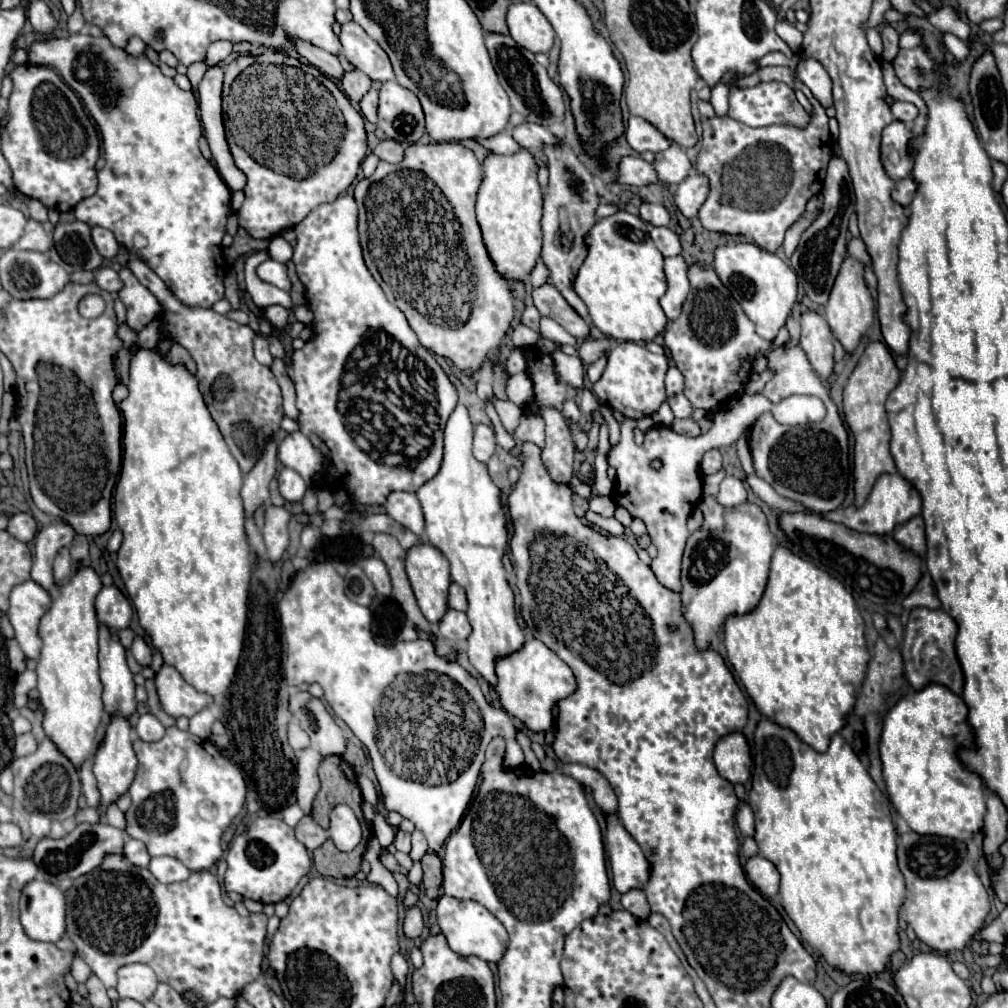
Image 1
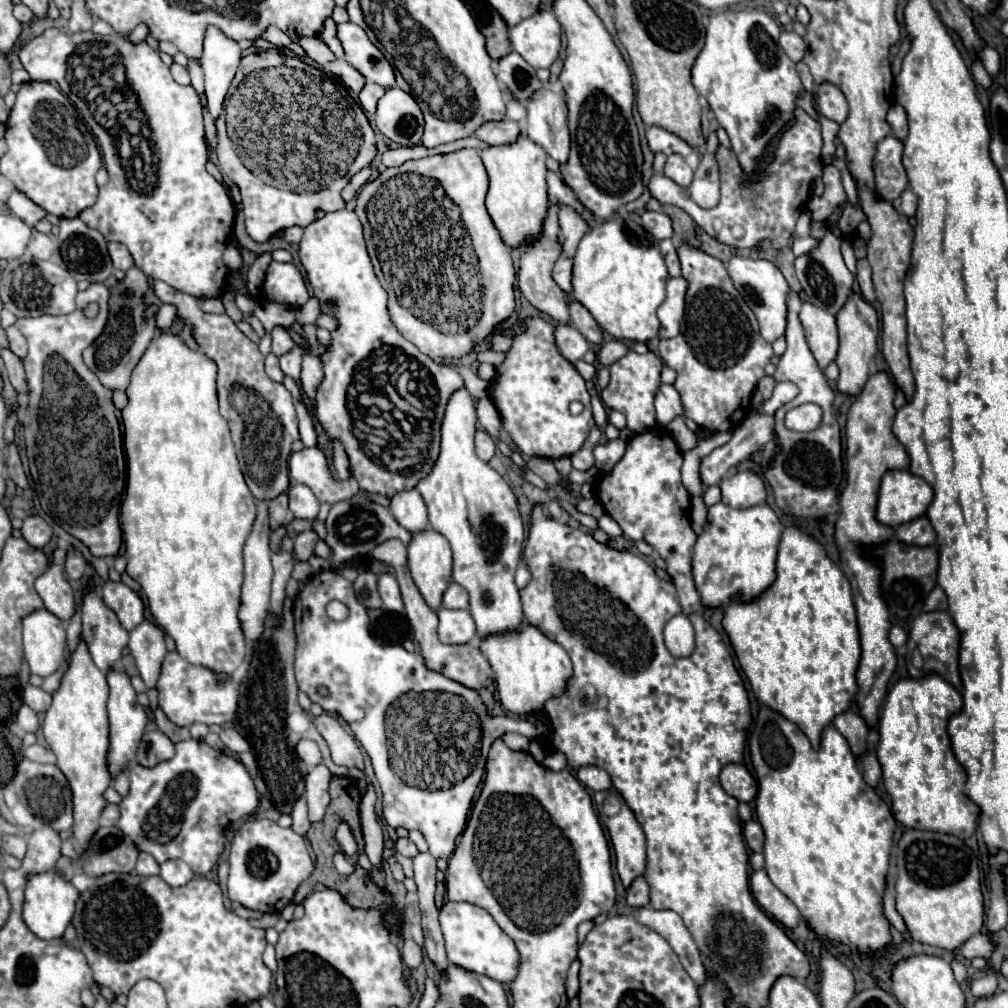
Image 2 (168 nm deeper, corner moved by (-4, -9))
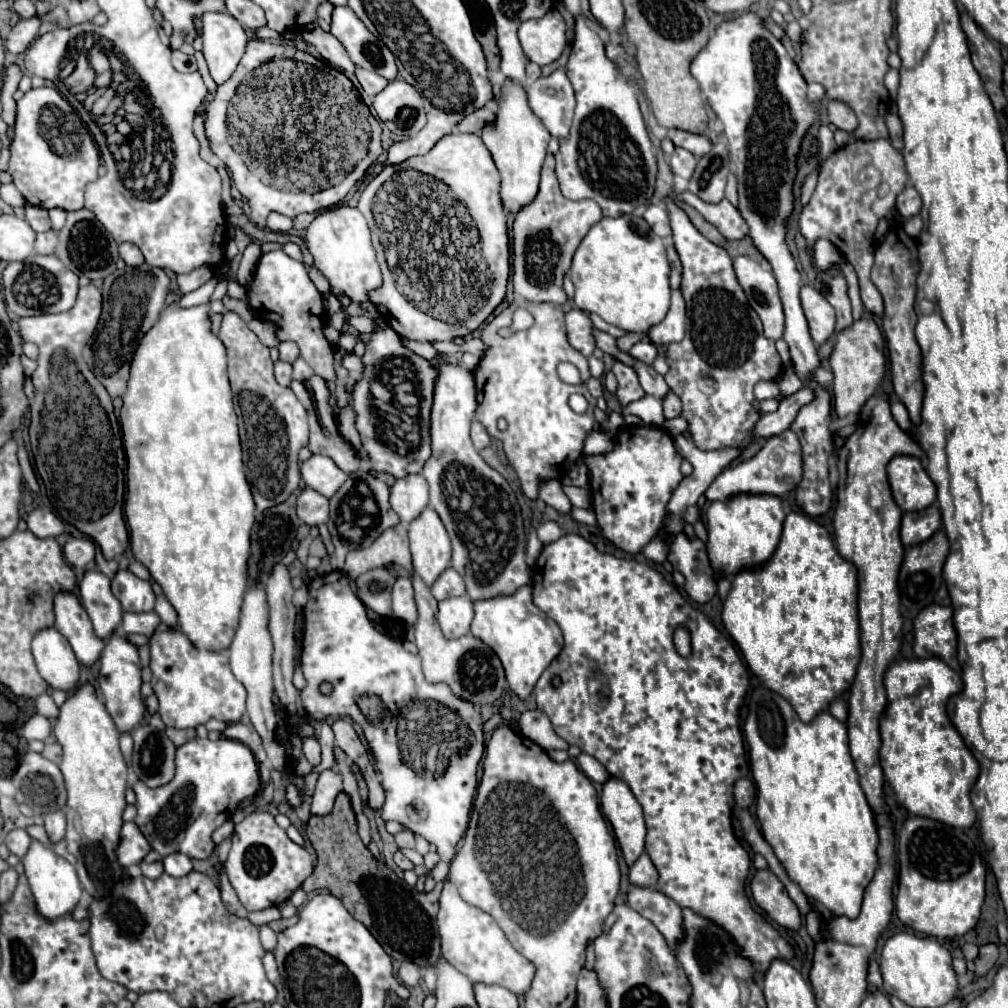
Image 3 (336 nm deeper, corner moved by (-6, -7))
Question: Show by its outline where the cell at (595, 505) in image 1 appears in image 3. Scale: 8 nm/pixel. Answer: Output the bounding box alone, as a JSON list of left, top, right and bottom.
[540,480,572,512]

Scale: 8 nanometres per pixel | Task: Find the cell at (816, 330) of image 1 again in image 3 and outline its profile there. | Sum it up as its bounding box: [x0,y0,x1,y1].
[800,286,834,344]

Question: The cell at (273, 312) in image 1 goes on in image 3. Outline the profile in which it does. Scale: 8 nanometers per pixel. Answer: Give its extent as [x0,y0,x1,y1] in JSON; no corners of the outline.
[278,342,300,364]

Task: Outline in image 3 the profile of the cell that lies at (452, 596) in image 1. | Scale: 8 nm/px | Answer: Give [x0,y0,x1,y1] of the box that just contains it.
[430,568,466,600]

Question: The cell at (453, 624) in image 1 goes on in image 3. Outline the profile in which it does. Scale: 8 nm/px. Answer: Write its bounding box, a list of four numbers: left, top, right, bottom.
[438,596,474,638]

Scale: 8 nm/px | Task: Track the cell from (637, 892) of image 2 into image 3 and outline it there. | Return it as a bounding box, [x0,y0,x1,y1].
[630,852,658,886]

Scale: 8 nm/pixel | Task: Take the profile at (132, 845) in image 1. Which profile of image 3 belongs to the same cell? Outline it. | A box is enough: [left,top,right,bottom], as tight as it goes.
[140,850,164,878]

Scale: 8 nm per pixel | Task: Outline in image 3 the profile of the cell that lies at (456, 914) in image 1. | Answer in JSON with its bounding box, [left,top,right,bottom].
[438,880,534,996]

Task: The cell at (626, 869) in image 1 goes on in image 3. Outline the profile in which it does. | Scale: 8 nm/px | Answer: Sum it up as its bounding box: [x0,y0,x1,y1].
[600,776,646,866]

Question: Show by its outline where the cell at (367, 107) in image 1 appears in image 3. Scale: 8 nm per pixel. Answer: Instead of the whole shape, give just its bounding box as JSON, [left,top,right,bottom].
[356,68,388,96]

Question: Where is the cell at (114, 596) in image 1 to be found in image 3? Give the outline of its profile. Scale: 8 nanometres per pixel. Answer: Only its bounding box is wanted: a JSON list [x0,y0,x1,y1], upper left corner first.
[112,570,156,612]

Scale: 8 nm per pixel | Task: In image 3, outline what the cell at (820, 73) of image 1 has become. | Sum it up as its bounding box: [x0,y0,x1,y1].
[828,102,858,132]

